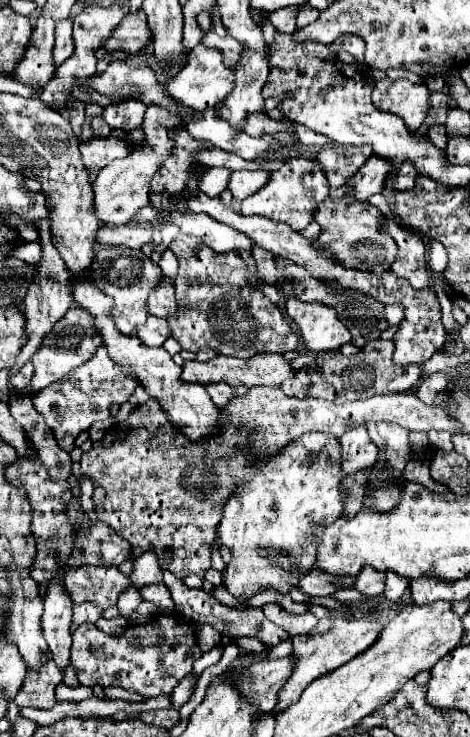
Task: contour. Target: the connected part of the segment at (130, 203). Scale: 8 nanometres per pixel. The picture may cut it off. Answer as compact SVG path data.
M155 105L147 107L143 129L145 129L145 141L141 151L133 151L121 161L113 161L113 165L99 171L97 179L93 181L93 209L99 221L103 223L115 223L125 225L141 207L149 205L149 181L157 173L163 159L171 153L173 141L169 137L169 131L181 129L183 123L165 113L163 109L157 109Z

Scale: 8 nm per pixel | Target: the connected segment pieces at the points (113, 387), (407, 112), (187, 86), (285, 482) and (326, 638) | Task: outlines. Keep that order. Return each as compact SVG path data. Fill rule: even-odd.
M101 345L101 349L97 349L97 353L93 355L93 361L87 361L85 365L81 365L81 369L75 369L73 373L69 373L69 377L63 377L61 381L49 385L49 389L43 389L41 393L37 393L37 397L33 397L33 407L39 415L45 417L45 423L53 427L59 447L65 451L71 451L75 437L81 431L91 429L93 423L107 419L109 407L113 403L119 403L119 405L125 403L137 385L139 385L137 379L125 377L117 369L117 365L109 361L107 349Z
M381 79L373 89L373 105L377 109L399 115L405 119L409 129L419 129L429 111L429 89L421 83L411 83L409 79L387 81Z
M197 45L191 53L189 53L189 61L185 63L185 69L181 69L181 73L173 79L173 83L169 83L167 93L181 101L187 107L193 107L197 111L205 109L205 107L215 107L215 103L223 101L225 93L233 91L235 85L235 73L233 69L225 67L223 63L223 55L219 49L211 49L205 45Z
M305 433L303 437L297 437L297 441L293 441L289 447L285 447L277 457L273 457L269 461L269 465L265 465L265 469L261 469L261 473L257 473L257 477L253 477L251 483L245 483L241 489L237 489L237 493L225 503L223 519L219 523L221 545L231 547L231 555L233 555L231 563L227 565L227 569L223 573L225 587L233 597L249 599L249 597L269 591L269 589L273 589L281 595L289 595L291 589L295 589L299 585L299 581L315 565L313 561L317 561L317 545L319 545L319 539L315 535L317 527L325 527L325 525L337 521L343 511L341 495L337 489L341 479L343 479L343 473L341 473L339 439L333 437L331 433ZM257 547L277 549L277 551L285 553L291 561L291 569L281 569L271 559L263 557L257 551Z
M333 615L331 619L321 619L309 635L293 637L291 659L295 661L295 667L293 667L293 673L289 675L289 679L285 681L285 685L277 693L277 705L275 705L273 713L281 713L281 711L289 709L297 701L297 697L305 691L305 687L309 687L321 675L327 675L327 673L335 671L337 667L345 665L355 655L363 653L369 645L373 645L373 641L377 641L379 633L381 633L381 623L373 621L369 617L353 619L353 617Z

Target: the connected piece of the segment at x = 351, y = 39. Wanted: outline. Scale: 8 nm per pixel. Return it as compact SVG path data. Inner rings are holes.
M343 35L343 43L347 45L347 51L349 51L357 61L363 61L365 43L361 41L361 37L355 37L355 35Z

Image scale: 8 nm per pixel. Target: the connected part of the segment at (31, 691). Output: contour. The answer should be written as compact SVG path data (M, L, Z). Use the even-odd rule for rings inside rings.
M49 661L49 665L43 665L41 669L37 669L37 673L27 673L19 693L15 695L15 703L19 707L51 709L55 705L53 689L57 683L61 683L61 679L61 669L57 669L57 665Z

